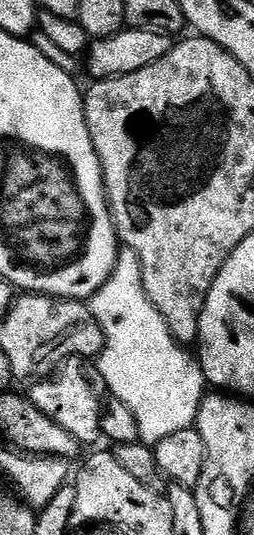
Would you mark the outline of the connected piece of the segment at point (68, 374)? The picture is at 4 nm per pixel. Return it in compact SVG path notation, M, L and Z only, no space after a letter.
M67 358L52 377L47 377L43 381L34 381L28 386L28 389L27 396L30 403L41 411L51 423L57 423L59 427L63 427L63 431L67 431L67 435L75 438L78 446L93 445L96 441L102 440L101 415L107 404L107 390L101 370L90 364L86 358Z

